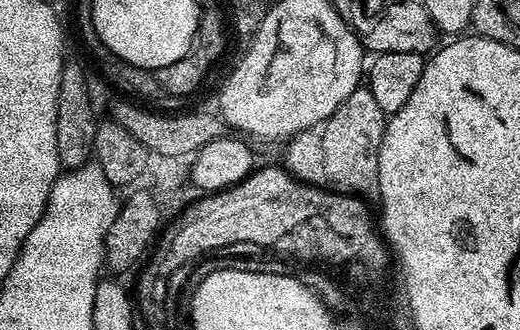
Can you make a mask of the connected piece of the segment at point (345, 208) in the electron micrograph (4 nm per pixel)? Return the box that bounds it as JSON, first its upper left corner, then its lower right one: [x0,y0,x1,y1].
[142,164,388,278]

